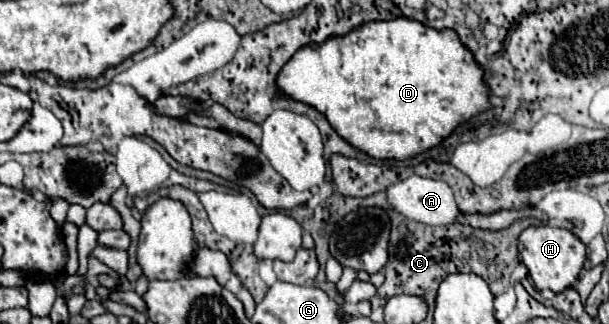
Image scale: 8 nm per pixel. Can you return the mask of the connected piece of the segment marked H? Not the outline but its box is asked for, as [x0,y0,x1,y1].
[519,224,585,292]

